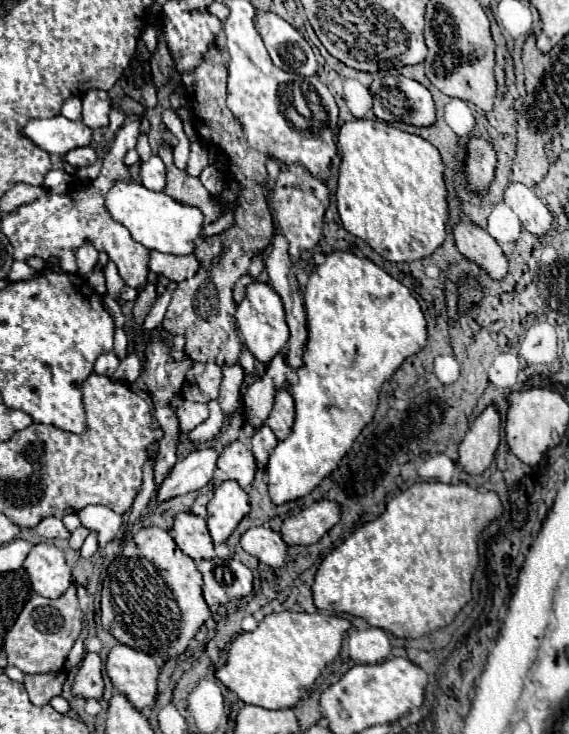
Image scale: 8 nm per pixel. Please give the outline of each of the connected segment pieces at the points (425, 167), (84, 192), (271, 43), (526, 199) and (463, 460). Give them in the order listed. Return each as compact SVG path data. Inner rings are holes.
M350 120L350 122L344 122L340 126L340 132L338 132L338 148L340 148L340 154L342 154L342 162L340 162L340 170L338 170L336 204L338 204L338 214L340 214L340 220L342 220L344 228L350 234L354 234L354 236L362 238L364 242L368 242L382 258L386 258L390 262L410 262L410 260L430 256L444 242L444 236L446 236L444 224L446 224L446 216L448 216L446 186L444 186L444 176L442 176L444 166L442 166L438 150L428 140L424 140L424 138L420 138L416 134L408 134L404 130L398 130L398 128L390 126L388 122L380 122L380 120Z
M140 118L130 120L126 126L118 130L110 152L102 160L100 176L92 180L90 186L82 188L80 192L70 190L68 194L60 194L60 196L44 192L32 204L24 204L16 208L14 212L2 216L2 232L14 248L14 260L26 260L30 256L40 256L48 260L50 256L58 256L62 262L66 262L66 272L74 274L76 260L74 260L72 250L84 240L90 240L98 250L104 250L110 256L110 260L116 262L118 272L124 278L126 286L140 288L146 282L148 248L142 248L142 244L134 242L130 232L126 232L122 224L110 220L104 208L104 196L110 190L110 184L114 184L114 180L132 180L128 174L128 168L124 166L124 156L128 150L136 146L138 134L140 134Z
M256 12L254 28L278 68L302 76L316 74L316 58L310 44L284 18L274 12Z
M520 182L508 184L508 188L504 190L504 202L520 218L522 226L528 232L540 236L550 230L552 214L548 212L546 204L528 186Z
M488 406L470 426L458 448L458 464L466 474L484 474L496 454L500 442L500 414L494 406Z

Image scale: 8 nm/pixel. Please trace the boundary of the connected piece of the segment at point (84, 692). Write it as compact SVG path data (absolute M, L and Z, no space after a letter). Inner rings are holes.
M86 654L78 666L78 672L72 682L72 694L84 700L100 700L104 692L102 666L98 654Z

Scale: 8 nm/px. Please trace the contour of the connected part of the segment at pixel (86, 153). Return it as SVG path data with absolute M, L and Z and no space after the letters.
M80 146L80 148L70 150L64 158L66 158L66 162L68 162L70 166L74 166L74 168L86 168L86 166L94 164L98 156L96 156L96 150L94 150L92 146Z

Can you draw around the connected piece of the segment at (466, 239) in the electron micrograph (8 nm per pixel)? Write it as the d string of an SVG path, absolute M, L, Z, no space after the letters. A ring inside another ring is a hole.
M462 218L454 224L452 234L458 250L472 262L480 264L492 278L500 280L506 274L508 260L488 230L480 228L472 220Z

